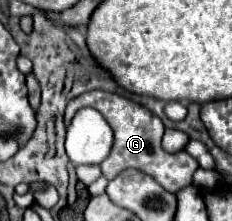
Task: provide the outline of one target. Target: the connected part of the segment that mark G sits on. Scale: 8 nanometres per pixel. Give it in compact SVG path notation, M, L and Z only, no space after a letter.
M88 91L88 93L82 93L80 97L72 99L68 105L66 105L66 113L64 113L64 125L68 125L74 117L74 113L82 107L94 107L98 109L104 119L108 121L108 125L112 127L114 131L114 145L112 145L112 151L110 155L102 161L102 173L106 179L110 177L116 177L122 169L128 169L128 167L134 167L134 169L140 169L148 175L152 175L156 179L158 185L162 185L166 191L170 193L176 193L178 189L182 187L188 187L192 185L192 175L194 171L198 169L198 161L194 157L190 157L186 151L178 151L178 153L168 153L162 149L160 145L160 139L162 139L162 133L164 133L164 125L162 121L152 113L148 111L144 105L138 105L134 101L130 101L128 97L122 97L118 93L108 93L108 91Z

